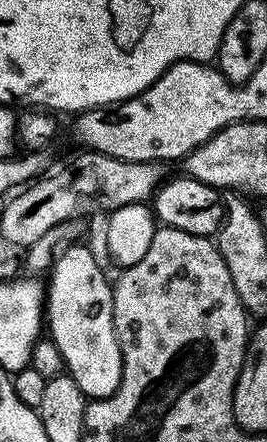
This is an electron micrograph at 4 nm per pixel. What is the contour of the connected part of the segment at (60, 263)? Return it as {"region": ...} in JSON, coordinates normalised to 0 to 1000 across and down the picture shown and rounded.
{"region":[[[262,559],[199,588],[180,613],[180,647],[169,652],[165,731],[184,765],[225,790],[232,819],[281,876],[303,880],[326,905],[397,903],[457,860],[457,785],[427,749],[427,654],[416,633],[397,633],[367,586],[322,559]]]}

